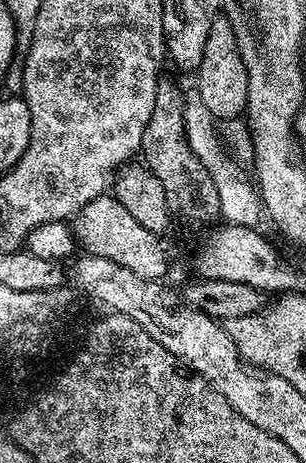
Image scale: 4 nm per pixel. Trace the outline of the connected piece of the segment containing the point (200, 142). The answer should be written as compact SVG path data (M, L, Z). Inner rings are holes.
M196 94L185 96L185 120L186 138L189 140L190 148L199 160L201 160L215 182L216 190L221 200L221 215L230 224L243 225L245 227L256 227L259 218L262 219L263 209L260 201L260 193L256 185L240 172L235 166L233 159L229 158L221 140L217 137L218 125L213 115L203 106L203 102Z

